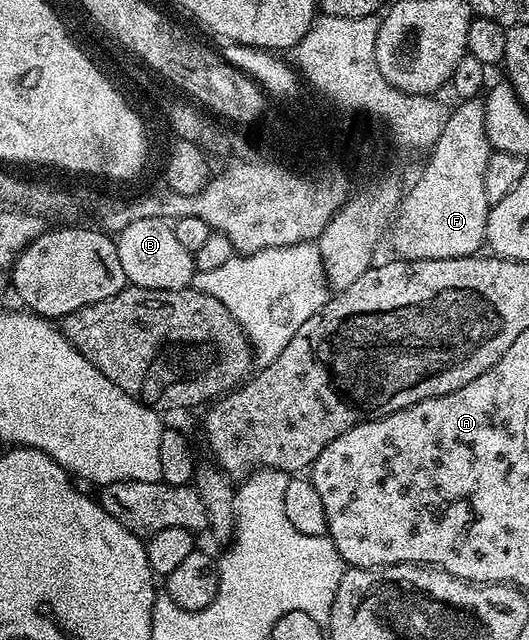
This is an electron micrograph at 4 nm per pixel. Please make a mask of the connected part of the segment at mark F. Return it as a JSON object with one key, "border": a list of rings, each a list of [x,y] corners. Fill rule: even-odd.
{"border":[[[479,98],[455,104],[438,141],[427,152],[428,164],[412,188],[403,192],[390,224],[390,239],[401,259],[461,259],[485,246],[490,206],[486,197],[486,161],[490,154],[484,105]]]}

